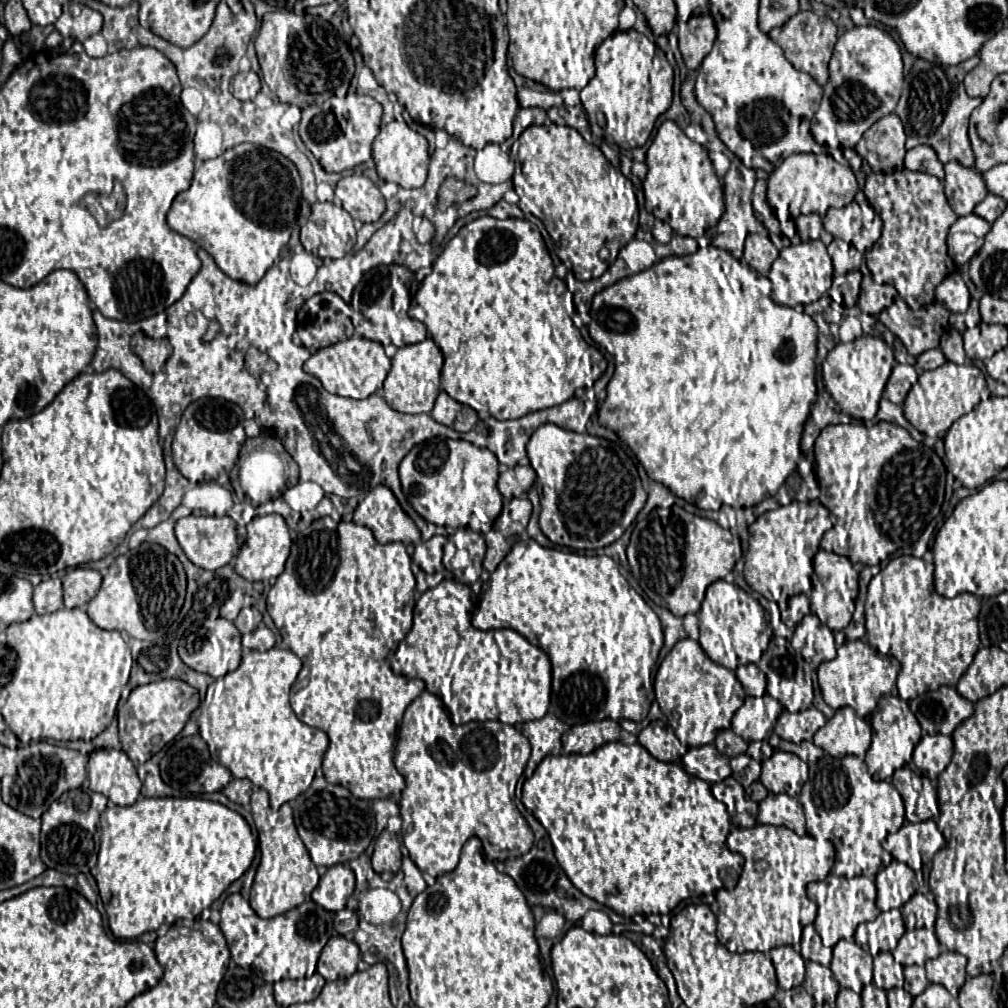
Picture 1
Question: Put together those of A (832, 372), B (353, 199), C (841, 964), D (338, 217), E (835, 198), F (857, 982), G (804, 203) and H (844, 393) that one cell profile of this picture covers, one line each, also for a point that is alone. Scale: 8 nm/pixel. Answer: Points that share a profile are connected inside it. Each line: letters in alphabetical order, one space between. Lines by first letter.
A H
B
C F
D
E G

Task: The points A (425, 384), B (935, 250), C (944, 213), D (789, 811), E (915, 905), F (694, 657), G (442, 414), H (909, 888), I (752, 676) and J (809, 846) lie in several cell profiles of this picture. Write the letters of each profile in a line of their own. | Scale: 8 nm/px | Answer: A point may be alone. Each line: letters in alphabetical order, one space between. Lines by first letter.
A
B C
D
E
F
G
H
I
J

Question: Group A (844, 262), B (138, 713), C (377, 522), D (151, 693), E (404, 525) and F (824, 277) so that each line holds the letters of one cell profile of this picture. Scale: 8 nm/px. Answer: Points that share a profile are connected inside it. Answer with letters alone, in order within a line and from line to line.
A
B D
C E
F

